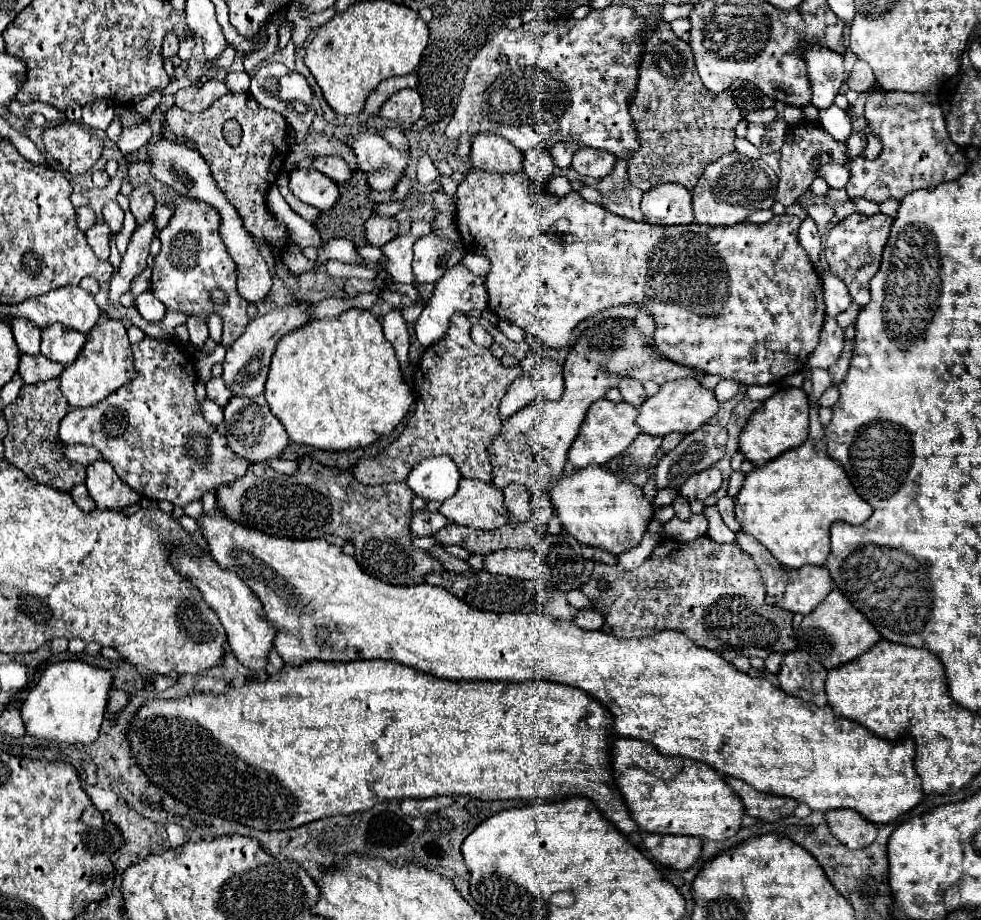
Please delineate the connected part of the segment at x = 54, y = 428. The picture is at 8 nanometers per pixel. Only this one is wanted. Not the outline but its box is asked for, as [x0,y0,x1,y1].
[2,380,86,492]

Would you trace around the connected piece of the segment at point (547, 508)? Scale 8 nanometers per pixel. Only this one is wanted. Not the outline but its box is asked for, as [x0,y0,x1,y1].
[434,320,702,556]

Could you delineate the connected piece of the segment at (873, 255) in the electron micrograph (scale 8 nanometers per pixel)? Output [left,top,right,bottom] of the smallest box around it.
[824,214,892,306]

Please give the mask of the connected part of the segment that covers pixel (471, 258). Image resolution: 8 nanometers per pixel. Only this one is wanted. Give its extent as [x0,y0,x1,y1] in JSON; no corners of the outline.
[464,252,490,276]

